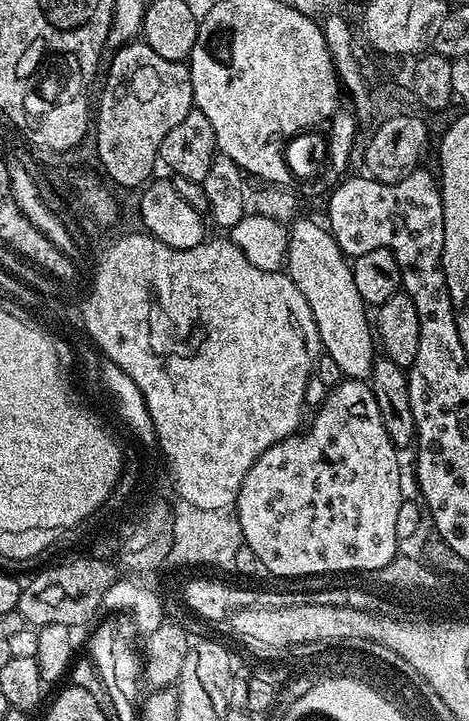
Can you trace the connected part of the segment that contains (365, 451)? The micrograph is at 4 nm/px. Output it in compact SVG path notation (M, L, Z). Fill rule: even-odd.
M341 379L341 384L327 393L324 401L315 409L316 417L308 429L297 431L282 442L270 446L254 462L242 480L242 486L236 495L234 517L240 524L243 543L254 550L256 563L268 565L273 572L287 573L291 578L298 576L320 576L323 572L374 572L390 563L398 555L398 541L394 530L394 521L398 518L398 506L405 499L406 492L400 489L400 456L401 453L390 442L390 434L386 434L386 426L382 426L382 414L378 410L378 402L374 402L371 383L362 380Z

